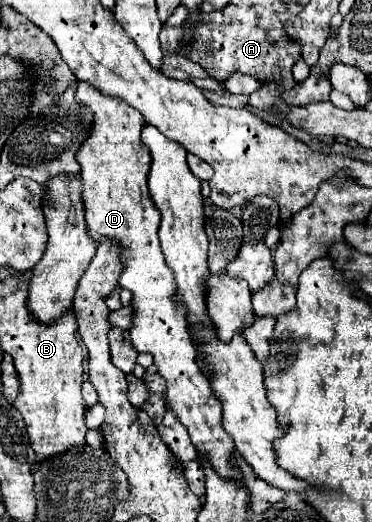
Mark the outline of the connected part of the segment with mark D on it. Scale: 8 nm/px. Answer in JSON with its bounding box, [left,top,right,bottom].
[77,82,235,478]

